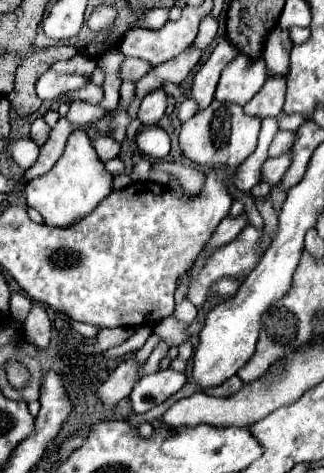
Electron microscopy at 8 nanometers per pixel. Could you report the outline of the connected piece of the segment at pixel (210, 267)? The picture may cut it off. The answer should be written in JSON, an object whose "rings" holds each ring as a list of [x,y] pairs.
{"rings":[[[248,226],[246,230],[242,230],[242,234],[232,240],[230,244],[214,250],[214,254],[208,258],[208,264],[202,268],[202,272],[198,274],[198,278],[190,284],[190,290],[188,290],[188,300],[200,308],[206,298],[208,298],[208,288],[212,286],[212,282],[216,282],[218,278],[222,276],[240,276],[240,278],[246,278],[246,274],[250,274],[250,270],[254,270],[254,266],[258,266],[260,258],[264,256],[264,250],[268,250],[268,246],[272,244],[272,238],[264,238],[264,234],[252,226]]]}

